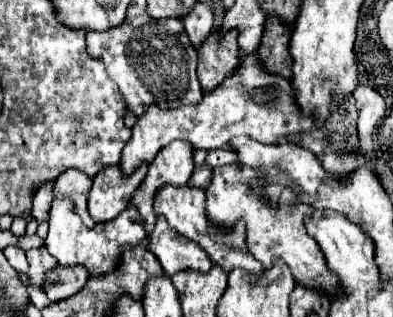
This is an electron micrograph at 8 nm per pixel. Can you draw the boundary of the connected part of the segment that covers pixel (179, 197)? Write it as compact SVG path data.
M188 185L186 187L164 187L156 195L156 213L164 215L166 221L170 223L170 227L176 229L180 235L184 235L184 237L192 239L194 243L198 243L206 251L208 259L212 263L220 265L226 273L240 267L248 275L256 275L256 277L264 275L262 271L266 271L266 269L262 267L260 261L256 261L250 255L250 251L246 247L246 225L238 221L232 227L216 227L206 215L206 193L202 189L188 187Z

